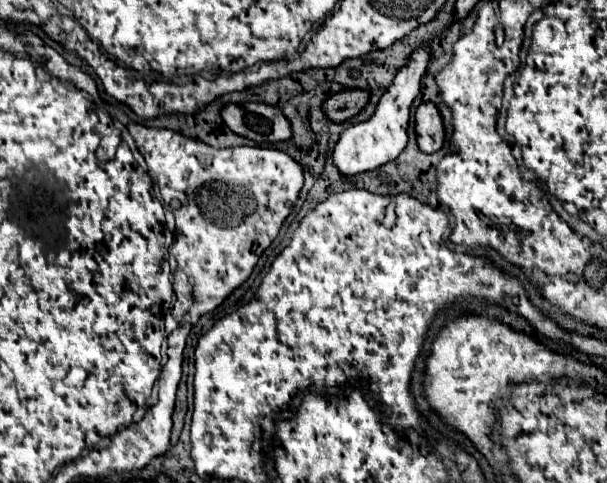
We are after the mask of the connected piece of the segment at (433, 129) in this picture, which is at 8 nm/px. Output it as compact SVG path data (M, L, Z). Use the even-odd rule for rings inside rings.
M426 102L416 110L416 134L422 152L438 152L444 144L444 122L436 104Z

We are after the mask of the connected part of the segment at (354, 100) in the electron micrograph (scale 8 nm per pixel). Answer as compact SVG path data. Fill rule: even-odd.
M344 90L334 94L324 102L324 112L332 122L346 122L348 118L360 114L360 110L368 104L370 94L366 90Z

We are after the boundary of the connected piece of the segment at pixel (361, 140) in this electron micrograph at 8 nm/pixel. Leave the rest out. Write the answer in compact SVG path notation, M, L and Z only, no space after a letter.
M426 46L418 48L412 54L408 66L404 66L396 74L394 84L380 98L374 116L370 120L366 120L366 122L354 124L354 126L350 126L348 130L342 132L342 136L340 136L340 140L338 140L336 148L334 148L334 164L338 166L338 170L342 174L354 176L354 174L360 174L360 172L368 172L368 170L380 168L386 162L392 162L396 156L400 156L400 152L406 148L406 144L408 144L410 106L412 106L414 98L420 92L420 78L422 78L424 70L426 70L428 58L430 58L430 50Z

